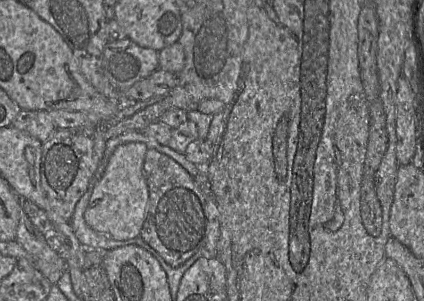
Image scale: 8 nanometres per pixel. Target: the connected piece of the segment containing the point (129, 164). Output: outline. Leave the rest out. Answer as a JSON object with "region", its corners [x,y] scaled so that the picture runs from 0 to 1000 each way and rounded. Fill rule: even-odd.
{"region":[[[330,472],[288,478],[271,495],[198,708],[200,738],[219,764],[271,797],[304,797],[330,781],[351,668],[351,625],[337,581],[347,498]]]}

